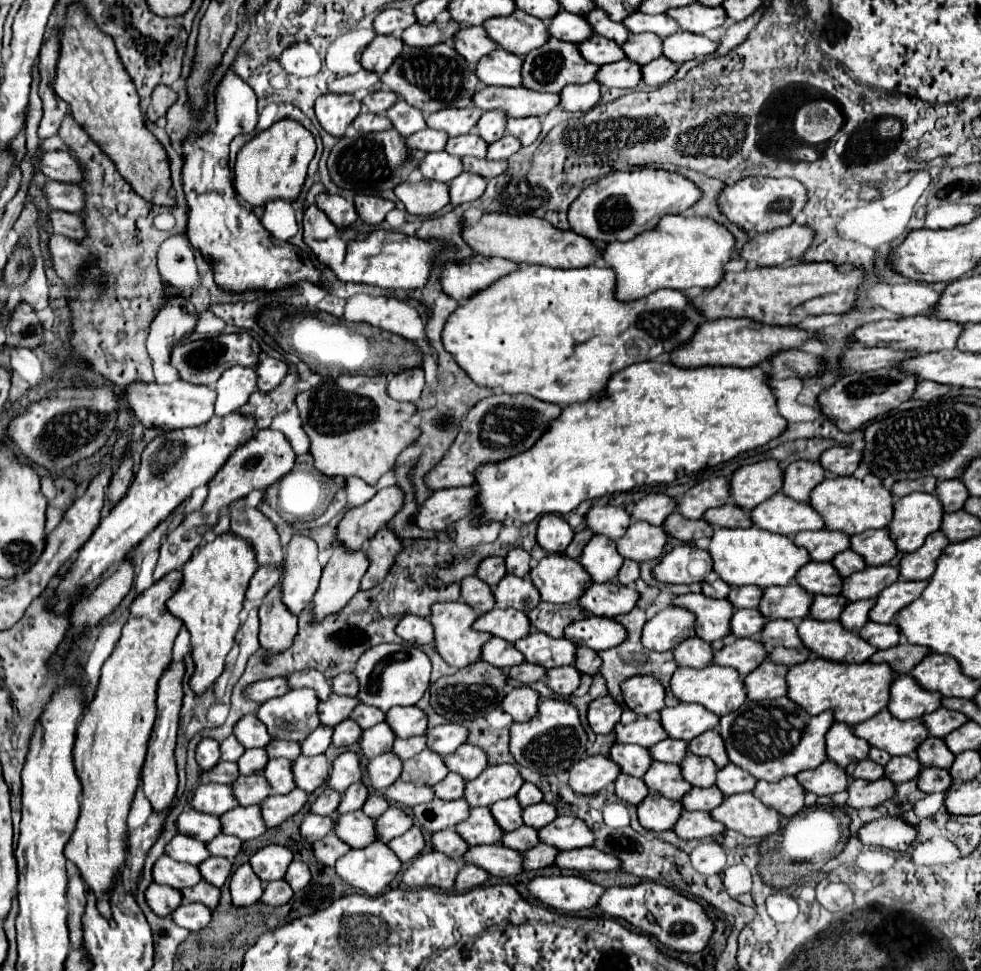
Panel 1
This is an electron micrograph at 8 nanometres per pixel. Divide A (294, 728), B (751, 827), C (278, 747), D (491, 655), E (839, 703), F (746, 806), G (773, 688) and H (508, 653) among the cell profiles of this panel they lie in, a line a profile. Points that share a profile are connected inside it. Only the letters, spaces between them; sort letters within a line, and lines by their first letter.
A
B F
C
D H
E
G

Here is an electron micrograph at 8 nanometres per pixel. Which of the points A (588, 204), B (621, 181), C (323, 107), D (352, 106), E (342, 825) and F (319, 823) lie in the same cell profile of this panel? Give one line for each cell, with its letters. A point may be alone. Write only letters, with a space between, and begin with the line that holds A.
A B
C D
E
F

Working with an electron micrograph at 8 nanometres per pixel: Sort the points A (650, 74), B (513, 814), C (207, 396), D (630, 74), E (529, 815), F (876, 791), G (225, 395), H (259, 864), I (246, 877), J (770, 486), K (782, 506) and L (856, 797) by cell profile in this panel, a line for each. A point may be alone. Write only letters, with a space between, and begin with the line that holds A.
A
B
C
D
E
F L
G
H
I
J
K

